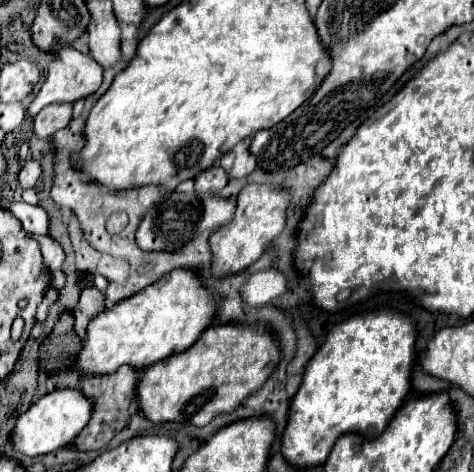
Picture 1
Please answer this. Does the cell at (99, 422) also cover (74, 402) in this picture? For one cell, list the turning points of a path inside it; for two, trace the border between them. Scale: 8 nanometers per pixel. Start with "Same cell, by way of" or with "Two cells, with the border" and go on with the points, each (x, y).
Two cells, with the border (70, 444), (76, 440), (78, 433), (88, 424), (92, 414), (92, 401), (79, 389)

